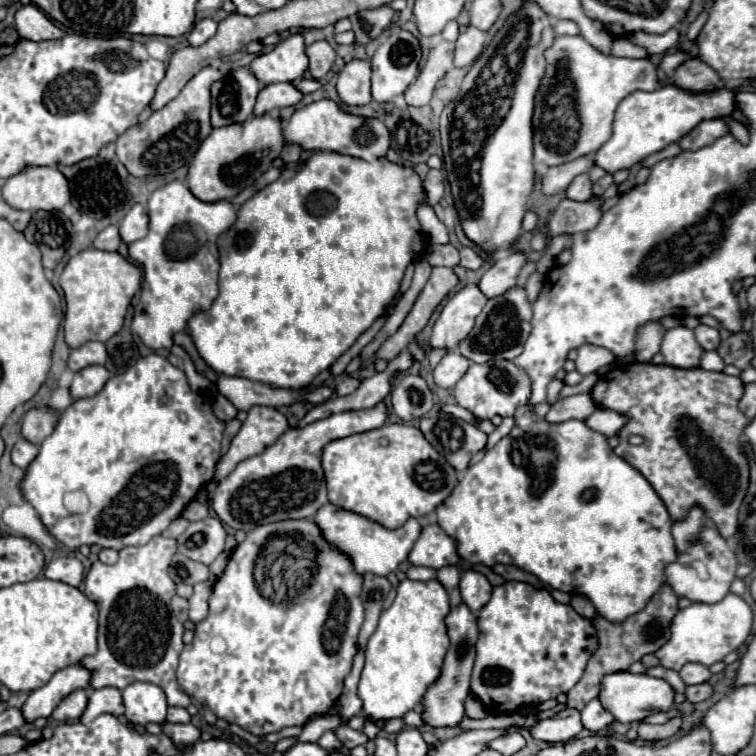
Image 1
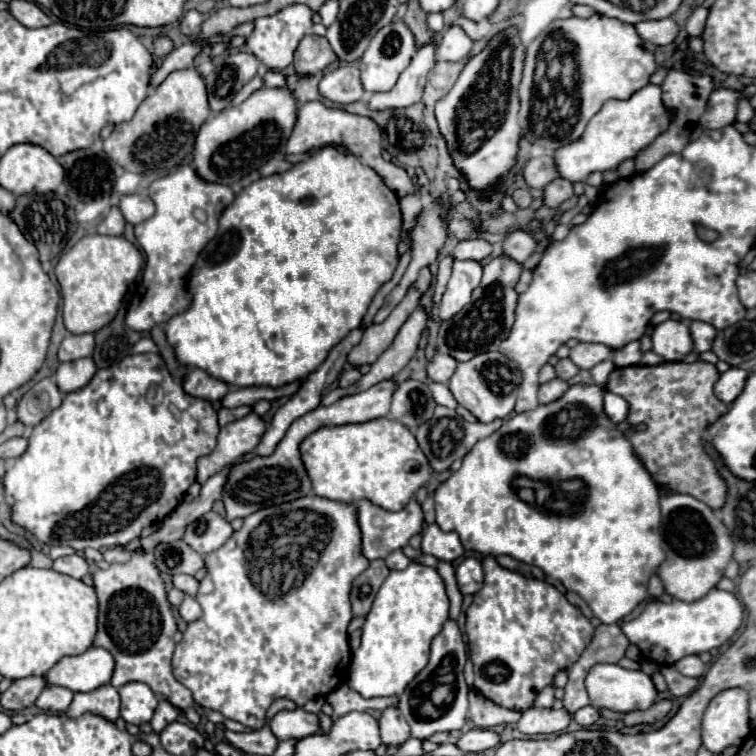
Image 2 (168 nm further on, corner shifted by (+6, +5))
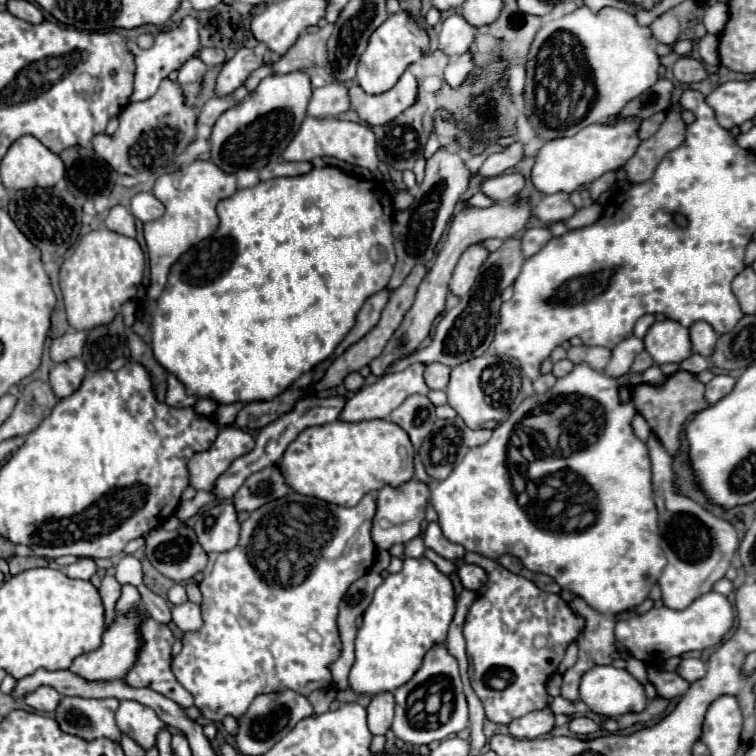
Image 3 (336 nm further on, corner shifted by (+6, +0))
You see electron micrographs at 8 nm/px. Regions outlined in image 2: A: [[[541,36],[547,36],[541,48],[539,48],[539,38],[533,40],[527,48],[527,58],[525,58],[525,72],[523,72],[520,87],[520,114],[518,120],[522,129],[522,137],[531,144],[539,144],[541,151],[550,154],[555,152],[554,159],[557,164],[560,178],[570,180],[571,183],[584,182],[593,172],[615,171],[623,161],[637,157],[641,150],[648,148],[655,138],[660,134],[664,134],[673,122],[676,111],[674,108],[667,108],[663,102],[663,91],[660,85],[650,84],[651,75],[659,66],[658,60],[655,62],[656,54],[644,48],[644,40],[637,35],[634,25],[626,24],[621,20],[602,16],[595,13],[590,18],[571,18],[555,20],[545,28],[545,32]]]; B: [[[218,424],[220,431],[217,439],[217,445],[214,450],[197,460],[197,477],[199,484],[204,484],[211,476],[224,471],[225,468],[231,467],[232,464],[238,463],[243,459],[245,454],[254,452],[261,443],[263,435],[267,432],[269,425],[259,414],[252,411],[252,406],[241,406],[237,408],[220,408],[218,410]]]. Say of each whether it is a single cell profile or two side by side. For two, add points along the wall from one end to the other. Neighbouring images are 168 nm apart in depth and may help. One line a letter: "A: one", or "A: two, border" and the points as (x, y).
A: two, border (649, 83), (626, 98), (610, 98), (589, 120), (575, 142), (567, 143), (555, 152)
B: two, border (252, 411), (236, 419), (220, 427)

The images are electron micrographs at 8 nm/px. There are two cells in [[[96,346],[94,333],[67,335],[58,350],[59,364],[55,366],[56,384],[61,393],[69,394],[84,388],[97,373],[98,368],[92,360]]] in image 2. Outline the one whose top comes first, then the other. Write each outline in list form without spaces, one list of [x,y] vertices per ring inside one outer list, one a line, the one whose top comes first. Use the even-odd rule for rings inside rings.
[[[94,333],[67,335],[58,350],[59,363],[72,362],[80,358],[92,357],[96,346]]]
[[[86,357],[59,363],[54,370],[57,370],[57,375],[54,374],[54,377],[61,393],[69,394],[89,384],[98,368],[92,357]]]

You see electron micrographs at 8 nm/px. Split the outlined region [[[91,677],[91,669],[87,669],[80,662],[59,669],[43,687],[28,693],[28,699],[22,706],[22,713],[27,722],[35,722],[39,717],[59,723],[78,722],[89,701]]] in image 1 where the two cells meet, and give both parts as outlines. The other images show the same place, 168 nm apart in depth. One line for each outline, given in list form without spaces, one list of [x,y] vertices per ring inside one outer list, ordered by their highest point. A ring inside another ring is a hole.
[[[80,662],[59,669],[43,687],[28,693],[28,699],[22,706],[27,722],[35,722],[39,717],[50,719],[55,707],[69,693],[77,689],[90,690],[91,677],[91,669]]]
[[[77,689],[73,693],[69,693],[55,707],[50,719],[59,723],[78,722],[79,717],[81,717],[81,714],[85,711],[85,707],[87,707],[89,693],[90,690],[86,689]]]

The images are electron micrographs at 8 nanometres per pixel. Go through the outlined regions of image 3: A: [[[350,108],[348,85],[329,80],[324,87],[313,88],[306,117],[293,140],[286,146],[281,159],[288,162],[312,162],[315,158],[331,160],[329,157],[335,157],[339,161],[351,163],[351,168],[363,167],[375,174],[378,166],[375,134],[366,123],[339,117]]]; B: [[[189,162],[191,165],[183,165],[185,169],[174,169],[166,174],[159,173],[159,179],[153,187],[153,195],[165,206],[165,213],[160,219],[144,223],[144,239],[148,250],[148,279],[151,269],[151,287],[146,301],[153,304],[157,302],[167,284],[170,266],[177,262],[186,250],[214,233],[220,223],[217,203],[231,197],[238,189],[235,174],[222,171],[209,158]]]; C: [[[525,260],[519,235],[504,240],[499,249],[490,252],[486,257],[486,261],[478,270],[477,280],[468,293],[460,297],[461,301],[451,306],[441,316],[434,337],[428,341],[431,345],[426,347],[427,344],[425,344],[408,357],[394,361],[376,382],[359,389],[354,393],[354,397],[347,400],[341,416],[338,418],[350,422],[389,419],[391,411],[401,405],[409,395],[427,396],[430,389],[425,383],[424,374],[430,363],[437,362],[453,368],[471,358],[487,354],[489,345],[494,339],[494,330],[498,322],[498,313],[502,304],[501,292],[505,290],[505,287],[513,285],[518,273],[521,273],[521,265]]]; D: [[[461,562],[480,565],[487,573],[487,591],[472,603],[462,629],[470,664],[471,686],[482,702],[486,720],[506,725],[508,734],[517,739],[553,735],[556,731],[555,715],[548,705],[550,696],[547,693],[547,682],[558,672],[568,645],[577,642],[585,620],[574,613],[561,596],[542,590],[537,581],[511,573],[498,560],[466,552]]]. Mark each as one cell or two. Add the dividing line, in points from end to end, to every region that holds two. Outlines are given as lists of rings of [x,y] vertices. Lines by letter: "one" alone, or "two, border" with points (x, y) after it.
A: two, border (306, 116), (310, 115), (317, 118), (324, 118), (326, 116), (338, 117)
B: one
C: two, border (428, 365), (425, 362), (414, 361), (403, 370), (385, 374)
D: two, border (548, 705), (517, 716), (506, 725)

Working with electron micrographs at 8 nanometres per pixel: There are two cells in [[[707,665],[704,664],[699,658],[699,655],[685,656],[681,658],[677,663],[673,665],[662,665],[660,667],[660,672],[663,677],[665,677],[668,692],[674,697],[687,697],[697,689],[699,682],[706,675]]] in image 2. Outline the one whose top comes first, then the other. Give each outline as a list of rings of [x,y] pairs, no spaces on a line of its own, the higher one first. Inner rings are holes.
[[[699,655],[685,656],[685,658],[681,658],[673,666],[683,676],[693,677],[700,681],[707,671],[707,665],[700,660]]]
[[[662,665],[660,672],[665,677],[668,692],[674,697],[687,697],[697,689],[700,680],[683,676],[673,665]]]

